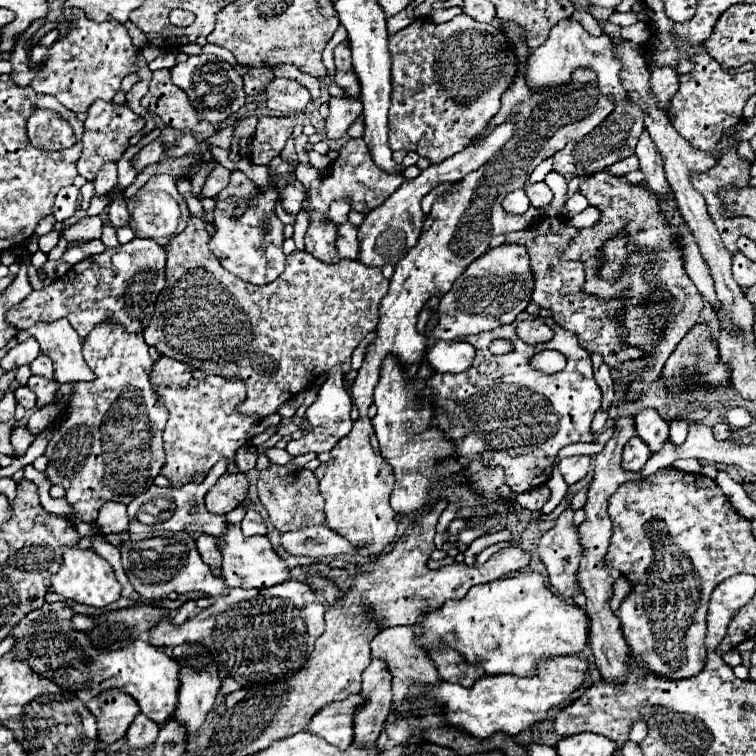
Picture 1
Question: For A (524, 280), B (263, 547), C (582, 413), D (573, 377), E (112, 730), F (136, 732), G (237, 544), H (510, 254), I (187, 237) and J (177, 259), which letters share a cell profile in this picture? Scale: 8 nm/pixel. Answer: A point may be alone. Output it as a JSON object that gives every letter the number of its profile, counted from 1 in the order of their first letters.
{"A":1,"B":2,"C":3,"D":3,"E":4,"F":5,"G":2,"H":1,"I":6,"J":6}

